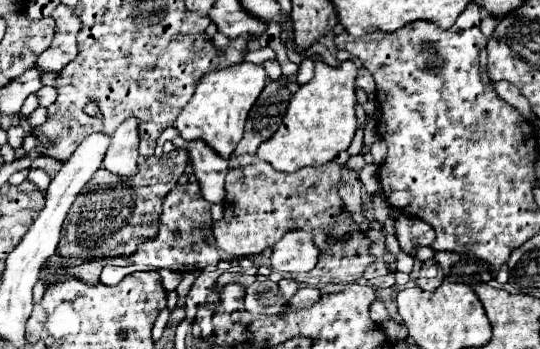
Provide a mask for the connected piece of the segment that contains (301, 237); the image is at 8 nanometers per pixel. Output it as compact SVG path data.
M304 230L286 232L280 242L274 244L270 262L274 270L284 274L312 270L318 262L318 248L312 242L312 234Z

